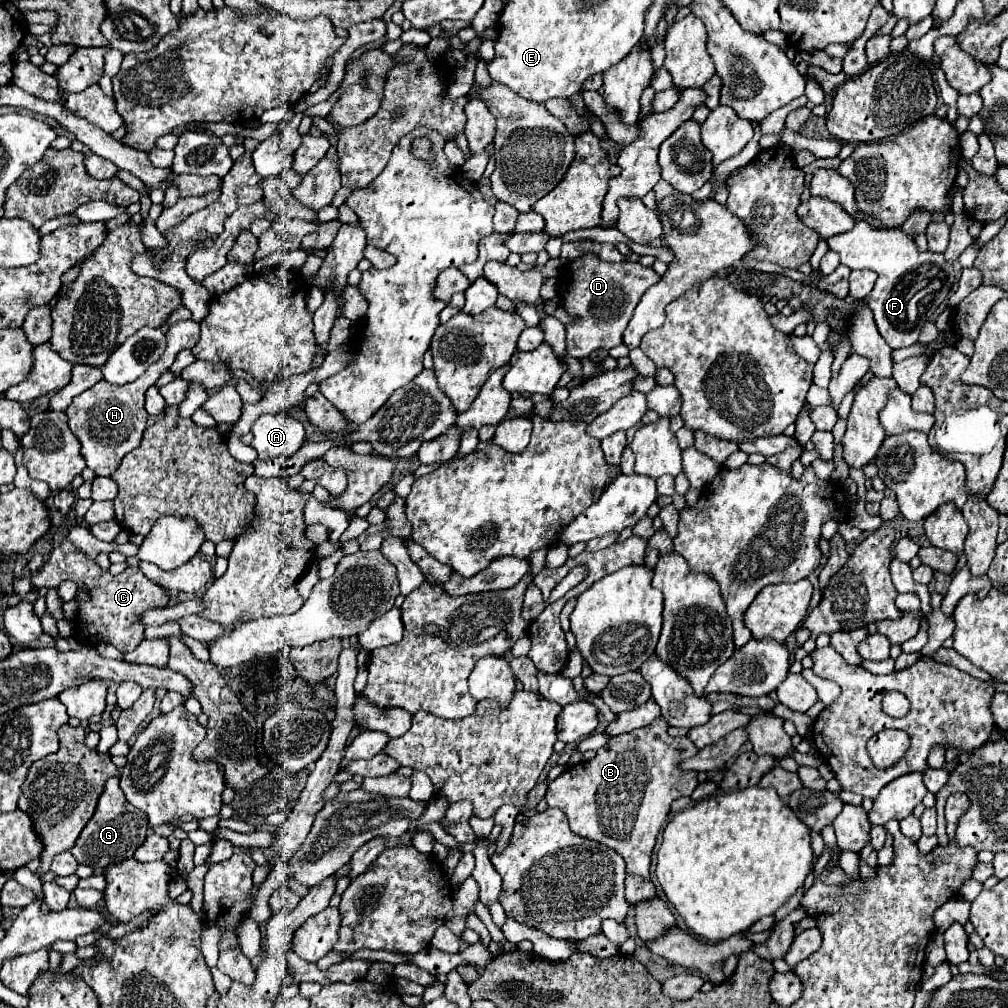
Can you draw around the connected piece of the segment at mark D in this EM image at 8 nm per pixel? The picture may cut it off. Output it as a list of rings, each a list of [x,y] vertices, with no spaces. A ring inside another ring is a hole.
[[[588,252],[580,258],[562,266],[560,272],[560,288],[558,296],[570,316],[578,316],[580,320],[566,324],[566,344],[568,354],[572,358],[588,358],[596,350],[612,350],[622,344],[622,332],[642,298],[642,294],[660,280],[660,276],[652,268],[644,268],[638,262],[610,264],[602,262],[596,254]]]

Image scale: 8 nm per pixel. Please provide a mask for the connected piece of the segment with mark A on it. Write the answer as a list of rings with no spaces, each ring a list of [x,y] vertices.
[[[262,414],[252,426],[252,448],[260,460],[290,458],[304,444],[304,426],[290,414]]]

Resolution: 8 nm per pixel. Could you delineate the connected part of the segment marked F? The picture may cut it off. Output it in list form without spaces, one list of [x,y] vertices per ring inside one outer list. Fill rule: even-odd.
[[[858,222],[854,230],[836,234],[828,240],[830,250],[840,254],[840,262],[848,268],[868,268],[878,274],[875,286],[867,297],[876,326],[882,338],[892,348],[906,348],[918,342],[918,332],[924,322],[944,302],[954,284],[952,264],[942,254],[918,252],[914,240],[898,230],[876,230],[868,222]],[[918,284],[918,288],[914,288]]]

